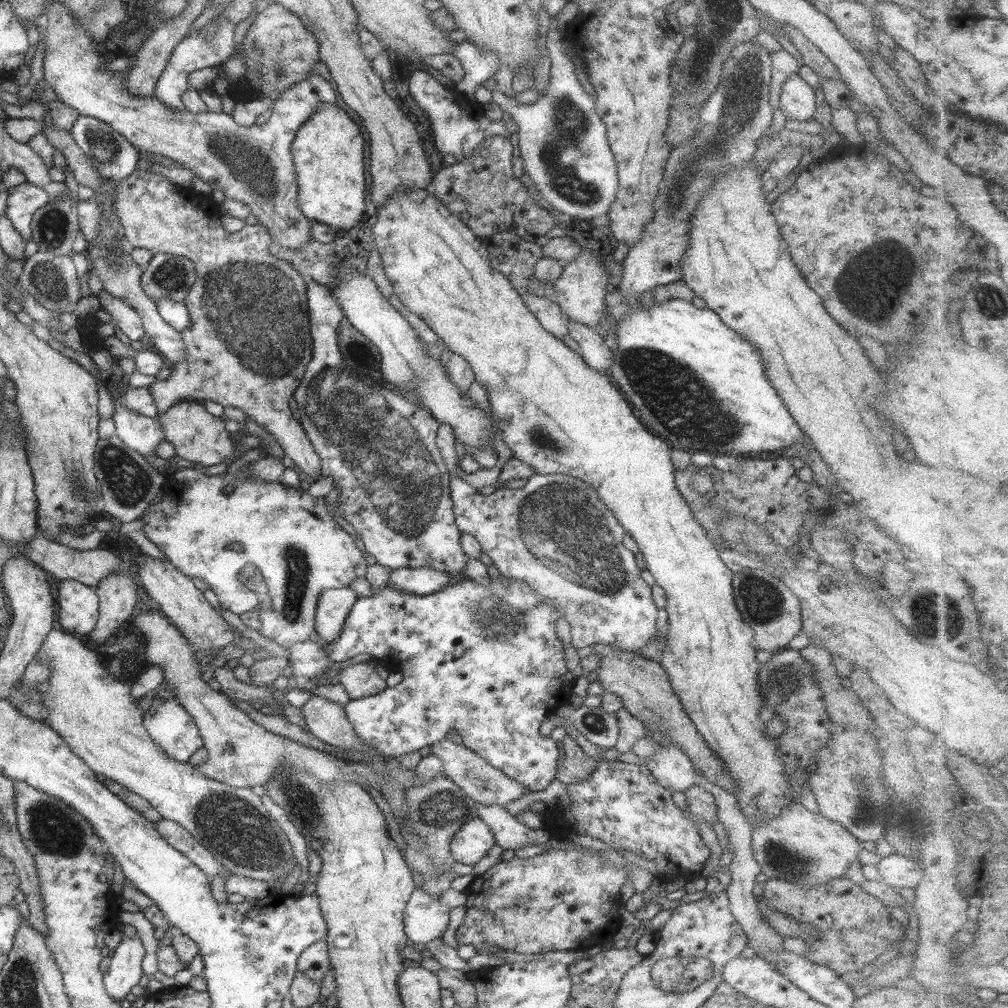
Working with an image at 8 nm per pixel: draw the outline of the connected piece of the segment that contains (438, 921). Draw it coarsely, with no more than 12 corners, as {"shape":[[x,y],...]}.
{"shape":[[416,889],[404,932],[428,944],[448,928],[451,908]]}

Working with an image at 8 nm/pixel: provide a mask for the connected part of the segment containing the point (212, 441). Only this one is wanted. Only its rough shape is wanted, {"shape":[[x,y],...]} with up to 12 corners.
{"shape":[[201,402],[157,413],[175,456],[220,464],[235,445]]}

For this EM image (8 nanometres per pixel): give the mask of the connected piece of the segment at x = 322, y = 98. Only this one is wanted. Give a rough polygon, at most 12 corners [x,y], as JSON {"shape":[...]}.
{"shape":[[63,3],[35,18],[60,102],[243,202],[282,248],[312,239],[292,142],[332,83],[262,125],[136,96]]}

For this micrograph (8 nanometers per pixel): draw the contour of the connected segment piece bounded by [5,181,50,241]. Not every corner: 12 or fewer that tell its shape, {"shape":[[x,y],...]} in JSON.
{"shape":[[28,181],[8,189],[5,215],[25,241],[50,198]]}

